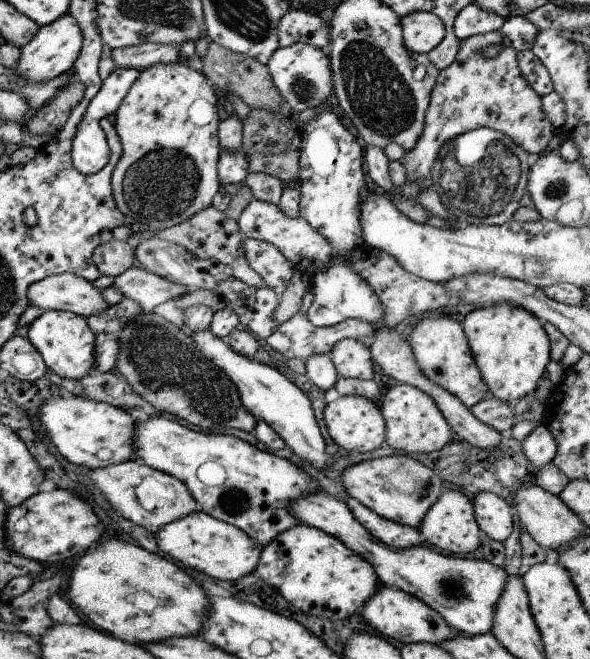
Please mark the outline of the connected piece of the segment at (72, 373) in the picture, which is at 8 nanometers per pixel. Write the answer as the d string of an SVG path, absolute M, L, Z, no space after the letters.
M44 311L41 317L31 322L31 324L23 330L23 334L29 338L30 342L36 347L36 350L39 350L47 368L52 370L58 377L78 380L88 374L95 373L93 369L96 366L97 335L89 326L87 319L83 316L68 311Z

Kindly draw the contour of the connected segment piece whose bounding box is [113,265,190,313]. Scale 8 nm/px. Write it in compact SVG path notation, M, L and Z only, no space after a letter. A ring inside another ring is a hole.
M137 265L117 276L113 286L122 291L124 298L135 300L146 313L152 312L161 302L178 299L190 292L186 285L169 281Z

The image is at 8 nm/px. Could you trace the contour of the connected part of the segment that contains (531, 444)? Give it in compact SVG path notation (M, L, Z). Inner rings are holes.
M543 422L537 424L522 441L527 459L538 468L552 462L557 456L557 442L552 431Z

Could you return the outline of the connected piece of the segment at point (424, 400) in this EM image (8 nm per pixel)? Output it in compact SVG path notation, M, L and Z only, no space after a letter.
M398 384L380 399L379 406L385 418L385 441L392 448L412 454L412 452L431 453L444 448L451 439L452 427L444 418L434 400L423 390L409 384Z

